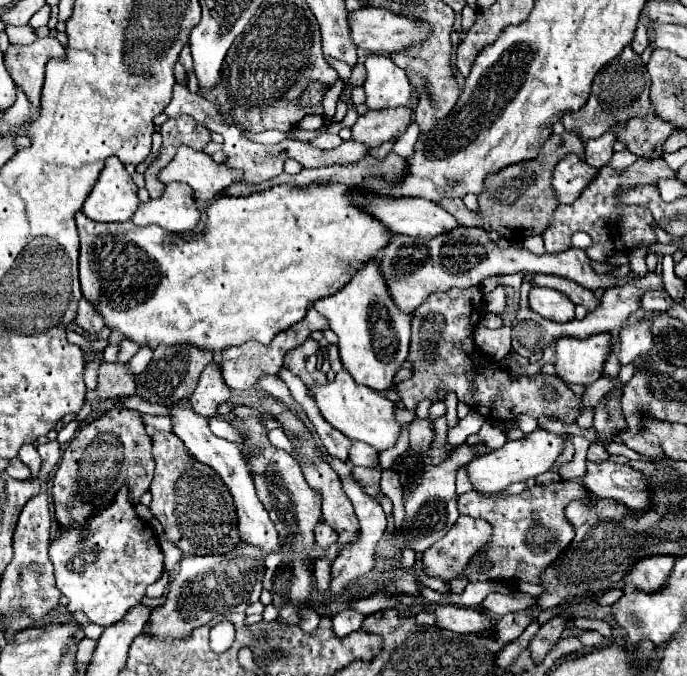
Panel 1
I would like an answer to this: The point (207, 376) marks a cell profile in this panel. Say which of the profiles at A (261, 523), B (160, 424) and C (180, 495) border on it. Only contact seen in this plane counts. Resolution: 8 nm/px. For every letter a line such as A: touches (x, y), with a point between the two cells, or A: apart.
A: touches (195, 411)
B: apart
C: apart

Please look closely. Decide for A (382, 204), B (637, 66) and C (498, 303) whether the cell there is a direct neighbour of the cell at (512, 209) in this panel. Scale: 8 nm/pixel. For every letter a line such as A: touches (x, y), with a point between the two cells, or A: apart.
A: touches (449, 213)
B: touches (578, 134)
C: apart

